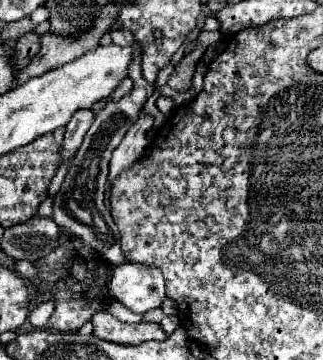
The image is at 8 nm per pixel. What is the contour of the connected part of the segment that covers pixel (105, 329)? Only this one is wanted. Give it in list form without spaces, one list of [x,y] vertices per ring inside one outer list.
[[[98,312],[92,316],[94,336],[116,342],[116,344],[142,344],[148,340],[164,340],[166,332],[156,322],[140,322],[140,324],[126,324],[114,318],[110,312]]]

